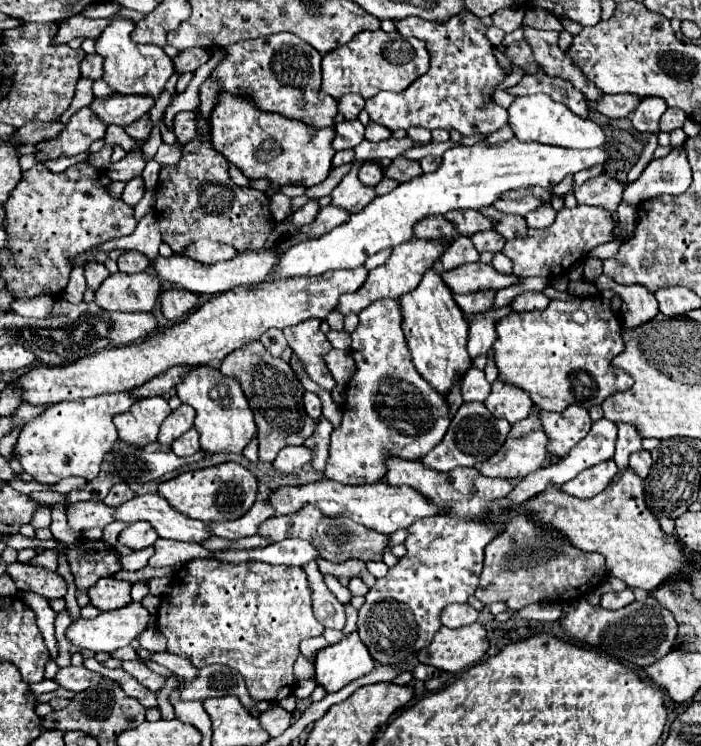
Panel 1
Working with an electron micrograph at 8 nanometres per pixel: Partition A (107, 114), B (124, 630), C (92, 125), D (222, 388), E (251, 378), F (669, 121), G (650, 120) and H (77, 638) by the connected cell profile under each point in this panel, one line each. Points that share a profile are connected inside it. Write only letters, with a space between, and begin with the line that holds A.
A
B H
C
D
E
F
G

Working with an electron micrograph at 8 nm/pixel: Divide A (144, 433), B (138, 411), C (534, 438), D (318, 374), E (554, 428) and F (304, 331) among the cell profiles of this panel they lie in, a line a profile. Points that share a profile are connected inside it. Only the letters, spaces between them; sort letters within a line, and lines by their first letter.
A B
C
D F
E

